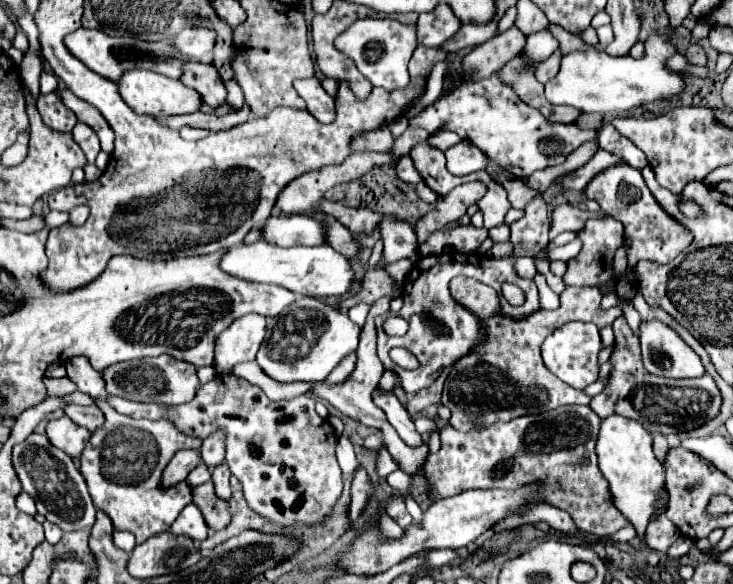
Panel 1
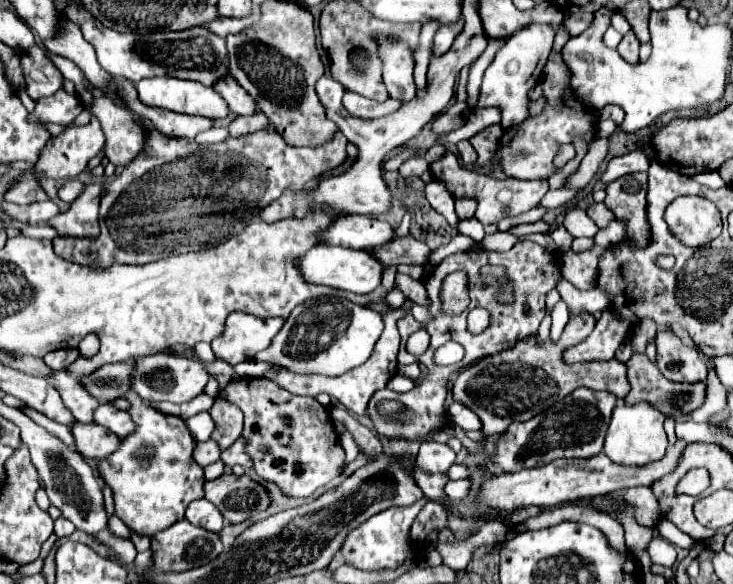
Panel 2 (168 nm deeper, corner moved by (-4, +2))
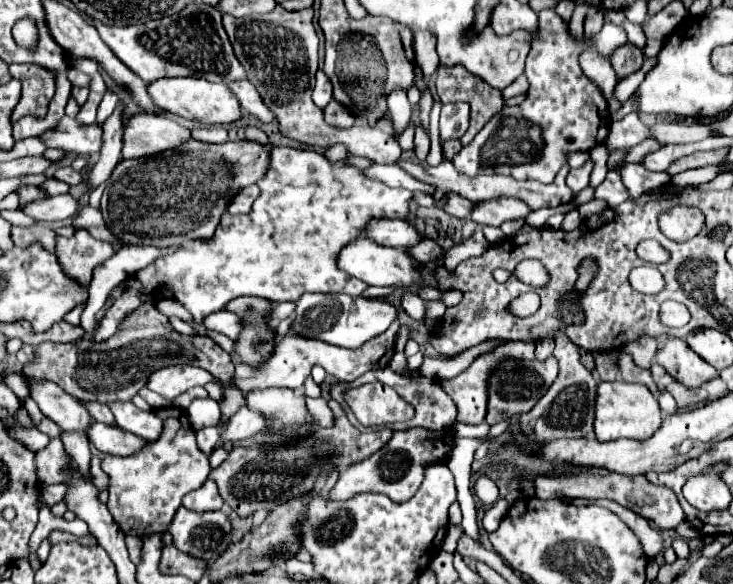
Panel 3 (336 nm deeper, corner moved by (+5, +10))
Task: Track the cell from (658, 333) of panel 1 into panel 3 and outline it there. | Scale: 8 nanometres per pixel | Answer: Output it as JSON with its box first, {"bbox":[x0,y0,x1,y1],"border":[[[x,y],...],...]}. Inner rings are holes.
{"bbox":[655,337,717,387],"border":[[[669,337],[667,343],[657,351],[655,359],[679,383],[687,387],[699,387],[703,381],[717,375],[717,371],[685,342],[677,337]]]}

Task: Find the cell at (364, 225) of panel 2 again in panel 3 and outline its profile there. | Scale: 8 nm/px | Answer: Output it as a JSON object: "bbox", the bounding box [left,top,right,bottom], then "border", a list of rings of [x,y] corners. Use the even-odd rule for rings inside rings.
{"bbox":[363,219,423,247],"border":[[[379,219],[379,221],[371,221],[371,225],[367,225],[367,233],[363,233],[363,237],[379,243],[379,245],[387,245],[387,247],[413,247],[417,245],[423,235],[417,233],[417,229],[413,229],[413,225],[409,225],[403,219]]]}

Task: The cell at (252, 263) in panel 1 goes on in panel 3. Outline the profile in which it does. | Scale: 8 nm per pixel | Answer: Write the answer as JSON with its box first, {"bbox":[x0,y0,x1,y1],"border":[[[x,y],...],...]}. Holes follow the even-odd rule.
{"bbox":[339,237,423,289],"border":[[[363,237],[359,241],[351,241],[351,245],[345,245],[339,251],[339,269],[349,273],[351,277],[357,277],[357,279],[365,281],[367,285],[375,285],[375,287],[395,285],[399,289],[409,289],[411,285],[419,285],[423,281],[423,275],[415,273],[413,265],[415,265],[415,261],[403,249],[383,247],[369,239],[363,239]]]}

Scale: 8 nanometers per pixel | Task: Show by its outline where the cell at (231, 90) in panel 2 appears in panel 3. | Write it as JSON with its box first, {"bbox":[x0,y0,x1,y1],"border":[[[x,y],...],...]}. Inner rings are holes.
{"bbox":[229,79,273,123],"border":[[[245,79],[243,81],[233,81],[229,85],[229,89],[235,93],[235,97],[239,99],[239,105],[245,113],[257,117],[263,123],[273,121],[273,113],[267,109],[267,105],[261,101],[257,89],[249,81],[245,81]]]}

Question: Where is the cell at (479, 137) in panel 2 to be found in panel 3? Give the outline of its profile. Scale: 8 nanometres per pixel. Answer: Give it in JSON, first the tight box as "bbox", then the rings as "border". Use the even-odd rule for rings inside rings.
{"bbox":[435,65,503,135],"border":[[[453,65],[451,69],[439,67],[435,83],[439,83],[439,101],[457,103],[467,101],[473,107],[473,121],[475,121],[475,135],[483,129],[483,125],[503,107],[501,91],[487,85],[483,79],[475,77],[463,65]]]}

